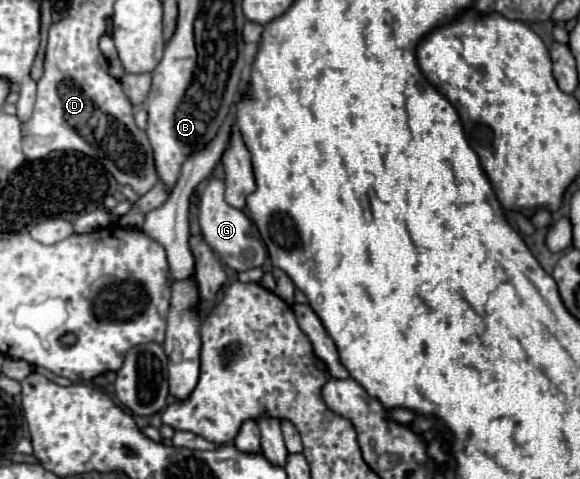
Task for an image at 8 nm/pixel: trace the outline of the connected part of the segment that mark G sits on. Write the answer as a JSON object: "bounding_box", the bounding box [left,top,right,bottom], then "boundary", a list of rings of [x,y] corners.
{"bounding_box":[199,179,267,271],"boundary":[[[211,179],[207,187],[201,191],[201,201],[199,201],[199,225],[201,225],[201,235],[203,239],[211,245],[211,249],[221,255],[223,263],[229,265],[235,271],[247,271],[253,267],[261,267],[267,259],[267,249],[259,241],[259,237],[253,233],[253,223],[251,219],[243,213],[237,211],[235,207],[227,205],[223,199],[225,185],[219,179]]]}

